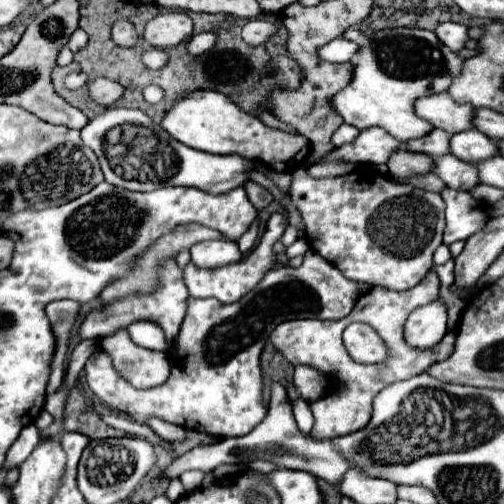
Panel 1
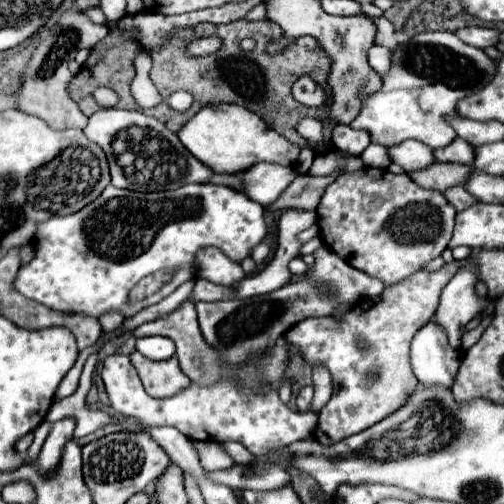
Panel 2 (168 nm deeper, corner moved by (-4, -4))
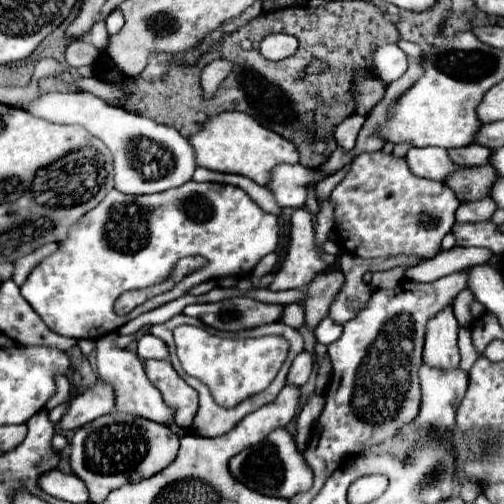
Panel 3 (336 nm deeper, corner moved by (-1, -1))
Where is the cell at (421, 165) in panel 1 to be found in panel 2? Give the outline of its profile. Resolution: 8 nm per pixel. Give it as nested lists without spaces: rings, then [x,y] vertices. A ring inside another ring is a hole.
[[[433,163],[425,171],[411,173],[413,181],[419,183],[425,189],[437,189],[445,191],[445,187],[465,185],[467,175],[471,175],[473,167],[469,165],[455,165],[455,163]]]

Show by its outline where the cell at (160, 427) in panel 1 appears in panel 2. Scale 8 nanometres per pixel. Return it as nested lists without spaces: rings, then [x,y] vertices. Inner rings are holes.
[[[195,443],[199,457],[201,457],[201,465],[207,467],[207,471],[215,471],[215,469],[229,469],[233,465],[233,459],[217,445],[217,443]]]

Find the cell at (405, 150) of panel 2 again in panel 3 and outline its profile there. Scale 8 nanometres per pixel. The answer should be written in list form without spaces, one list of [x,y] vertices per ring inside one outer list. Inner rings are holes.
[[[410,148],[406,152],[406,162],[416,176],[440,182],[444,182],[444,176],[456,170],[444,148]]]

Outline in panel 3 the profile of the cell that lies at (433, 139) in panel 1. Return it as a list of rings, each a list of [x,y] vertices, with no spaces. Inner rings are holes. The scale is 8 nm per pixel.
[[[468,144],[464,148],[450,148],[448,156],[456,166],[482,166],[492,152],[480,144]]]

